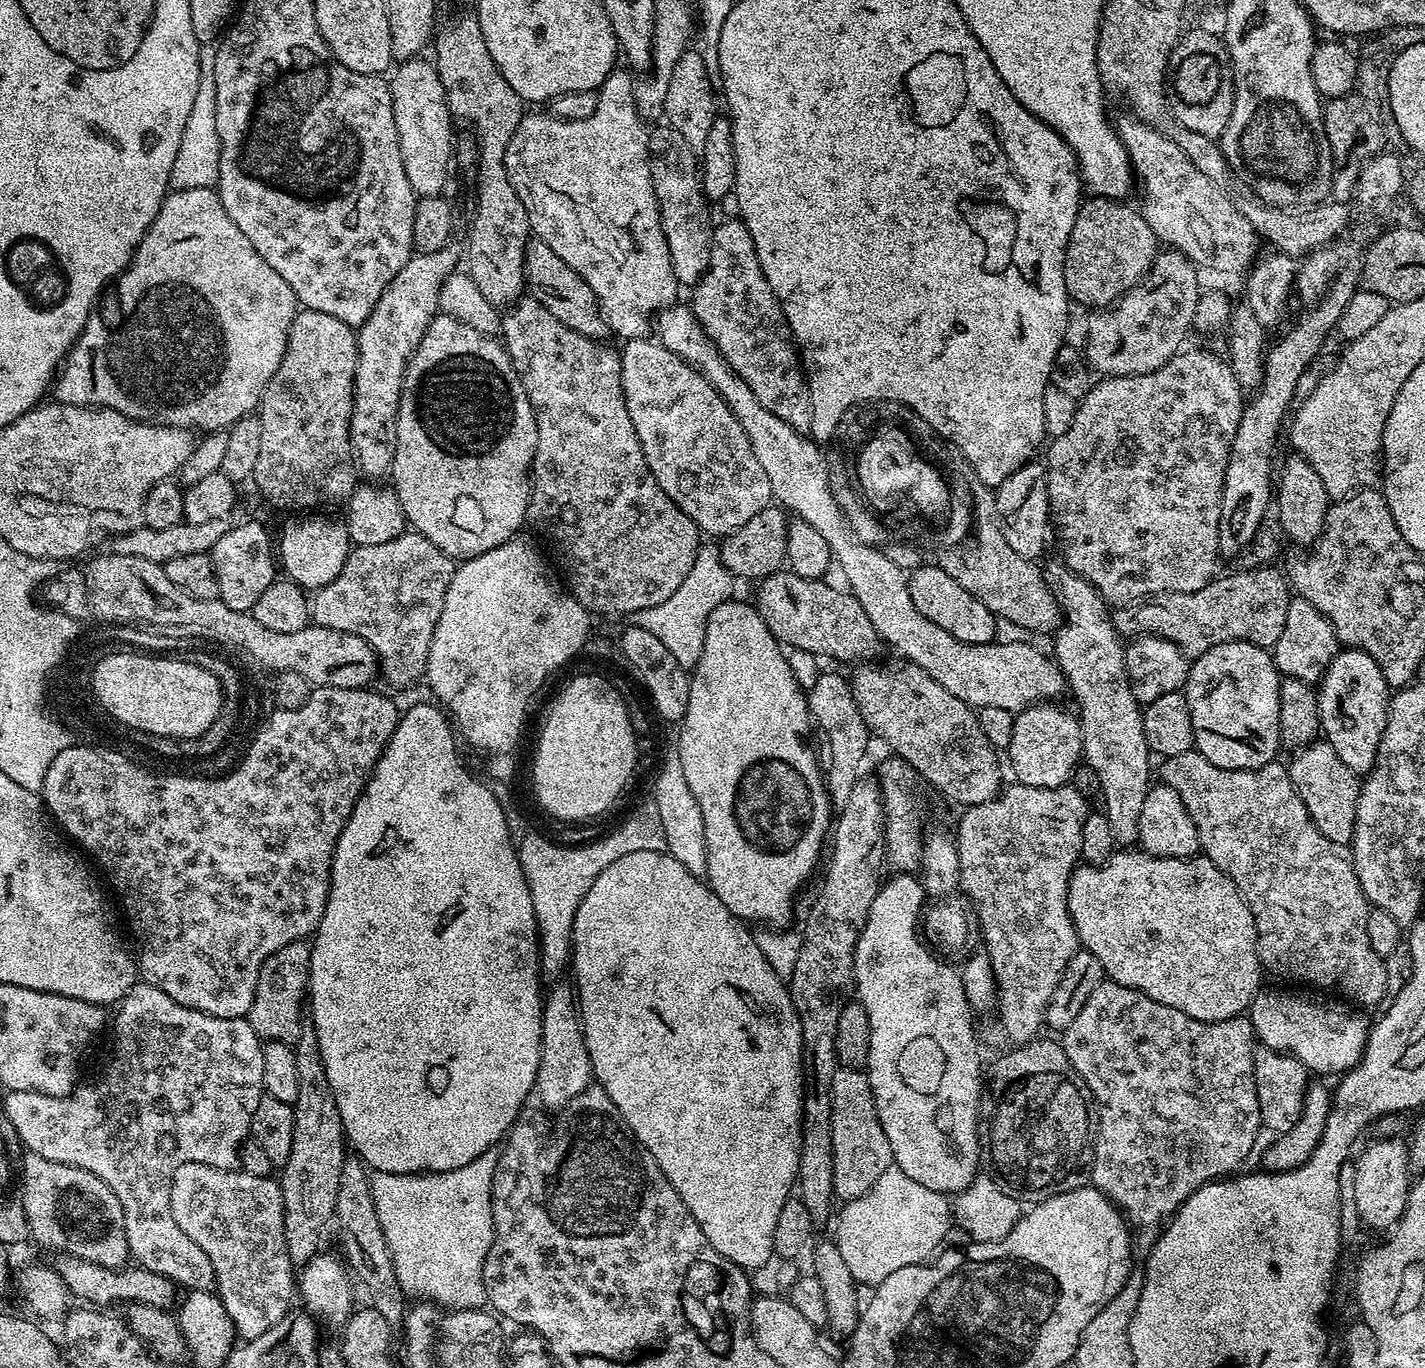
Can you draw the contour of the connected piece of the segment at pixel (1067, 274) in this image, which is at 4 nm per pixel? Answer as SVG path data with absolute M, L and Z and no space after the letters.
M1092 196L1080 205L1074 230L1070 230L1070 238L1064 255L1064 277L1066 290L1073 301L1085 304L1088 310L1107 308L1116 303L1124 293L1129 292L1143 276L1148 273L1158 251L1158 241L1154 230L1146 222L1139 207L1132 208L1123 199L1107 200L1105 196Z

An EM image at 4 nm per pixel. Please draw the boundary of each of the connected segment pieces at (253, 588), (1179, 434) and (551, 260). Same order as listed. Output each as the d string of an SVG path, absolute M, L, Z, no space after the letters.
M248 520L245 524L233 523L232 528L226 530L226 534L222 534L222 538L218 538L218 542L214 542L210 555L214 566L214 574L218 578L218 590L220 591L218 598L222 602L226 602L226 606L230 606L230 610L251 612L258 602L258 598L262 598L266 586L270 586L273 580L277 579L278 560L274 555L273 537L271 540L268 537L267 530L256 520Z
M1181 350L1177 352L1174 358L1170 358L1170 362L1166 362L1166 366L1162 366L1158 370L1154 370L1150 374L1138 374L1137 376L1106 376L1097 379L1093 383L1092 389L1078 401L1076 413L1074 414L1074 422L1070 425L1070 430L1066 430L1066 434L1051 437L1048 448L1048 460L1046 459L1046 467L1048 470L1048 501L1052 507L1052 516L1054 524L1060 527L1060 544L1064 547L1063 563L1071 572L1077 572L1082 578L1086 578L1086 582L1090 582L1098 590L1098 594L1104 599L1105 604L1109 606L1131 606L1147 597L1159 596L1162 592L1193 592L1194 590L1202 590L1202 586L1206 586L1217 575L1216 560L1220 556L1220 547L1218 546L1218 518L1222 514L1222 490L1224 489L1224 479L1226 478L1226 466L1230 458L1230 446L1234 442L1234 434L1238 430L1238 422L1244 413L1244 405L1246 403L1245 393L1242 391L1238 378L1234 374L1234 370L1228 365L1227 359L1223 355L1215 356L1212 352L1188 352L1189 350Z
M529 239L524 250L524 283L527 295L542 302L542 306L546 306L546 310L550 310L550 314L562 322L562 326L570 326L570 330L591 340L603 341L609 335L594 290L590 290L583 278L573 268L566 266L566 262L562 262L562 258L558 258L558 254L546 246L546 242Z

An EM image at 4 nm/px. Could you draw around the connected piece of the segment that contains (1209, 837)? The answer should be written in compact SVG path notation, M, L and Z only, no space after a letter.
M1195 750L1169 756L1163 764L1163 783L1178 790L1182 806L1194 818L1203 855L1231 878L1254 914L1261 969L1284 980L1297 980L1300 986L1313 984L1313 989L1327 990L1356 1006L1376 1004L1384 995L1387 997L1387 963L1385 957L1374 954L1366 934L1370 905L1352 865L1351 851L1330 842L1314 826L1298 790L1294 790L1294 782L1290 782L1287 767L1273 762L1261 768L1226 770Z

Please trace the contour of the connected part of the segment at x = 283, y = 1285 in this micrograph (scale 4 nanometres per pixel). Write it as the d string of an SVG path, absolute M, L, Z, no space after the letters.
M186 1162L178 1166L172 1179L170 1206L174 1222L178 1222L178 1230L182 1230L190 1242L198 1242L206 1258L210 1258L210 1266L214 1266L216 1271L216 1292L226 1306L226 1314L230 1314L234 1322L237 1337L246 1341L266 1334L266 1330L270 1330L270 1326L290 1310L288 1299L294 1296L294 1265L286 1250L279 1183L272 1176L255 1176L243 1170Z

